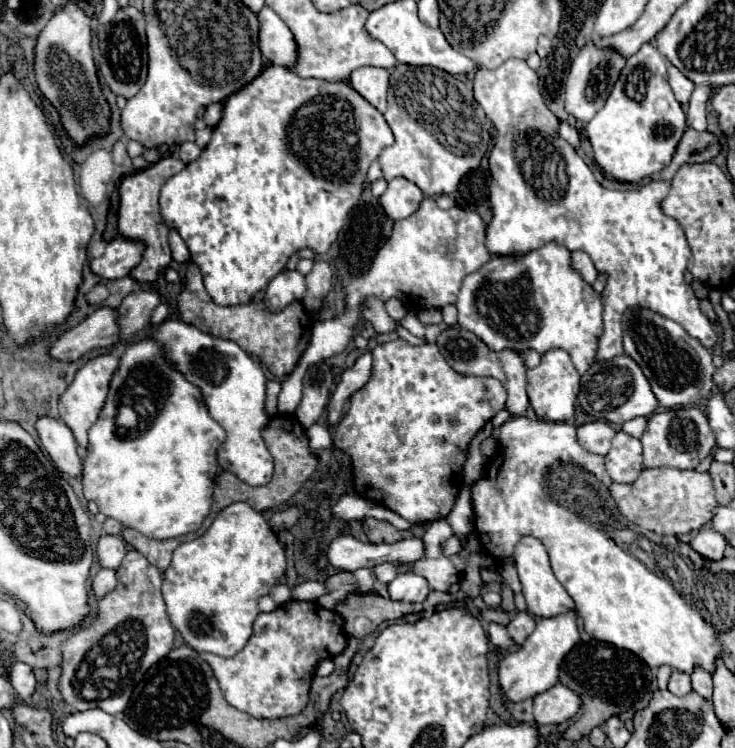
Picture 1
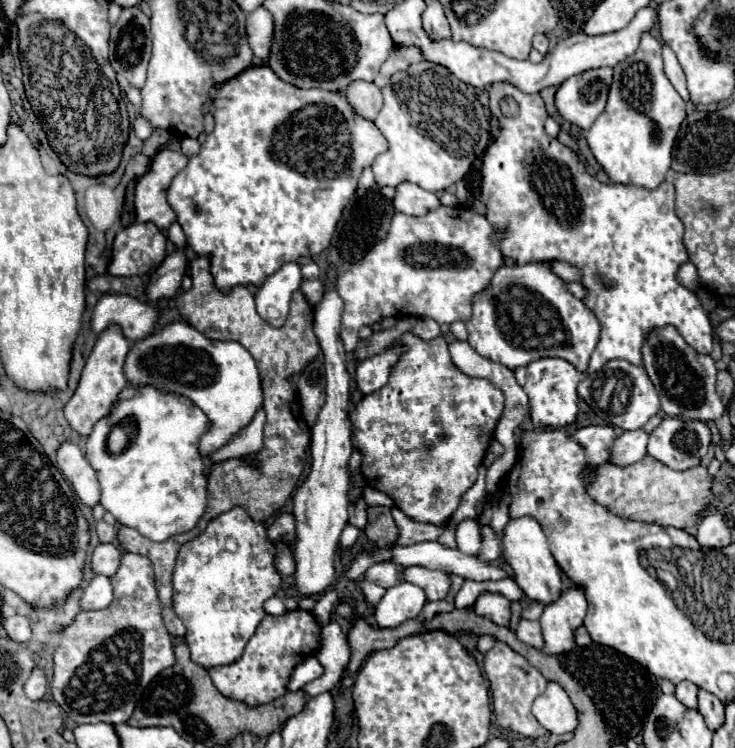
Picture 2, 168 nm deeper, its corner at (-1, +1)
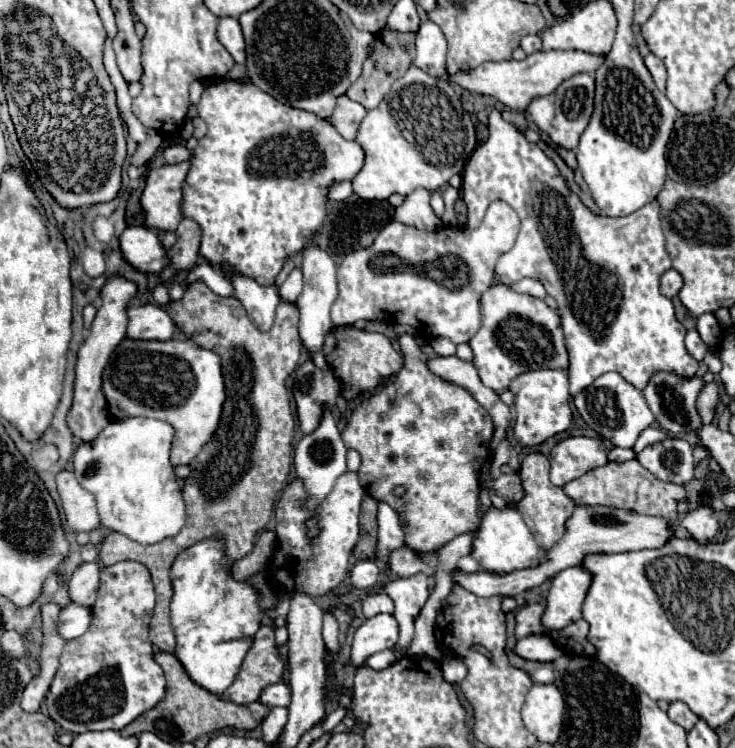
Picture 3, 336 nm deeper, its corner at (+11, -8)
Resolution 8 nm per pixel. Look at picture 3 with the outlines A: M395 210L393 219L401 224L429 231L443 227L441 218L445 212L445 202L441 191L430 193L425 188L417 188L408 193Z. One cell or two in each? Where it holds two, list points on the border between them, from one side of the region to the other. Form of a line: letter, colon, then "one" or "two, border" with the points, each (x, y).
A: two, border (431, 193), (429, 206), (440, 219)

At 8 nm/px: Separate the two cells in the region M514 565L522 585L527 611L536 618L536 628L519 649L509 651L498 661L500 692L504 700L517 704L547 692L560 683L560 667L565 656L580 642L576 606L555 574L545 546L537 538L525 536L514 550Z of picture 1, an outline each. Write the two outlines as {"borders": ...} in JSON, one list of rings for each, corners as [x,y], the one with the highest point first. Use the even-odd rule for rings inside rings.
{"borders":[[[[525,536],[519,540],[514,550],[514,565],[522,585],[522,595],[527,603],[527,611],[532,617],[551,618],[561,614],[576,611],[575,602],[555,574],[549,562],[545,546],[537,538]]],[[[576,611],[551,618],[536,619],[536,628],[519,649],[509,651],[498,661],[500,692],[504,700],[517,704],[547,692],[560,683],[560,667],[565,656],[580,642]]]]}

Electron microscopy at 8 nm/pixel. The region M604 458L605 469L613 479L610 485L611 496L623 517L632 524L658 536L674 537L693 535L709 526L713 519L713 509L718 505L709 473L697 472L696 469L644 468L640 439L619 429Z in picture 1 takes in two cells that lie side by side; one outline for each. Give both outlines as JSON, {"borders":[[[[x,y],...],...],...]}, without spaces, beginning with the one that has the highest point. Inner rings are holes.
{"borders":[[[[617,430],[611,448],[605,458],[605,469],[613,482],[631,484],[644,470],[640,439]]],[[[644,468],[631,484],[613,482],[610,492],[623,517],[658,536],[695,534],[709,526],[713,509],[718,505],[711,476],[696,469]]]]}

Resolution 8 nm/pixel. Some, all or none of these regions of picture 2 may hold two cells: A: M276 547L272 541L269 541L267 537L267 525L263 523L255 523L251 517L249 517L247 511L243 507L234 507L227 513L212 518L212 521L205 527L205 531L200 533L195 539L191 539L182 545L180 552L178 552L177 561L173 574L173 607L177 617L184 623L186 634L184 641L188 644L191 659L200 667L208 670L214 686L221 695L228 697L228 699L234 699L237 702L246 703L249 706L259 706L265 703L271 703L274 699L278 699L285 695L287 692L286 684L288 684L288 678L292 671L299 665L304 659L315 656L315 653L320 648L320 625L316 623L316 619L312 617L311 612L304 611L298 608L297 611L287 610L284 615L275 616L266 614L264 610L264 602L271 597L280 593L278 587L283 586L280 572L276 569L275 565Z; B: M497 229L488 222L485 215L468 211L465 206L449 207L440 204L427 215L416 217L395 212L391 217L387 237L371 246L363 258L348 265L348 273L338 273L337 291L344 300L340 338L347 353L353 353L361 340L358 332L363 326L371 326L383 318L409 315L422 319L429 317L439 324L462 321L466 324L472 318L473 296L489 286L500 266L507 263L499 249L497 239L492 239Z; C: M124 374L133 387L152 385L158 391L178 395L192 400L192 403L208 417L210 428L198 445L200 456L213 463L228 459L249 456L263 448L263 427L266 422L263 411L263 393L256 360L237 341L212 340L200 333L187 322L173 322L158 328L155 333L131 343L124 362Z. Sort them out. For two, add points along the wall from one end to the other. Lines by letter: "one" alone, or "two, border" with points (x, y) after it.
A: two, border (267, 614), (257, 624), (243, 652), (234, 662), (212, 666), (208, 670)
B: one
C: two, border (261, 408), (245, 426), (223, 445), (212, 451), (206, 459)

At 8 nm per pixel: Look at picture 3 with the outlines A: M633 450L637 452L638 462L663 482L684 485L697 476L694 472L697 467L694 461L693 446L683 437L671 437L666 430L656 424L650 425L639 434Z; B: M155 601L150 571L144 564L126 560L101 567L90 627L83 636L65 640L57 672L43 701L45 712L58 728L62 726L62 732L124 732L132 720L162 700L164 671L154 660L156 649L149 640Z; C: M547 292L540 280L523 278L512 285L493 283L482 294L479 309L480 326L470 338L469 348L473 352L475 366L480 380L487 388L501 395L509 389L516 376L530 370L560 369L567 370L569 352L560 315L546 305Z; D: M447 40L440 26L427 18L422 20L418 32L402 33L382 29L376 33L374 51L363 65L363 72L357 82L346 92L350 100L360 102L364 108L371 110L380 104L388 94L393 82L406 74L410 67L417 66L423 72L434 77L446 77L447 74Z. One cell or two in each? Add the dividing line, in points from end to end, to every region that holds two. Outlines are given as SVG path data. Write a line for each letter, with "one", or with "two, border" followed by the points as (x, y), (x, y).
A: two, border (669, 437), (649, 443), (637, 453)
B: one
C: two, border (511, 285), (517, 291), (543, 299)
D: two, border (415, 34), (414, 49), (413, 64)

